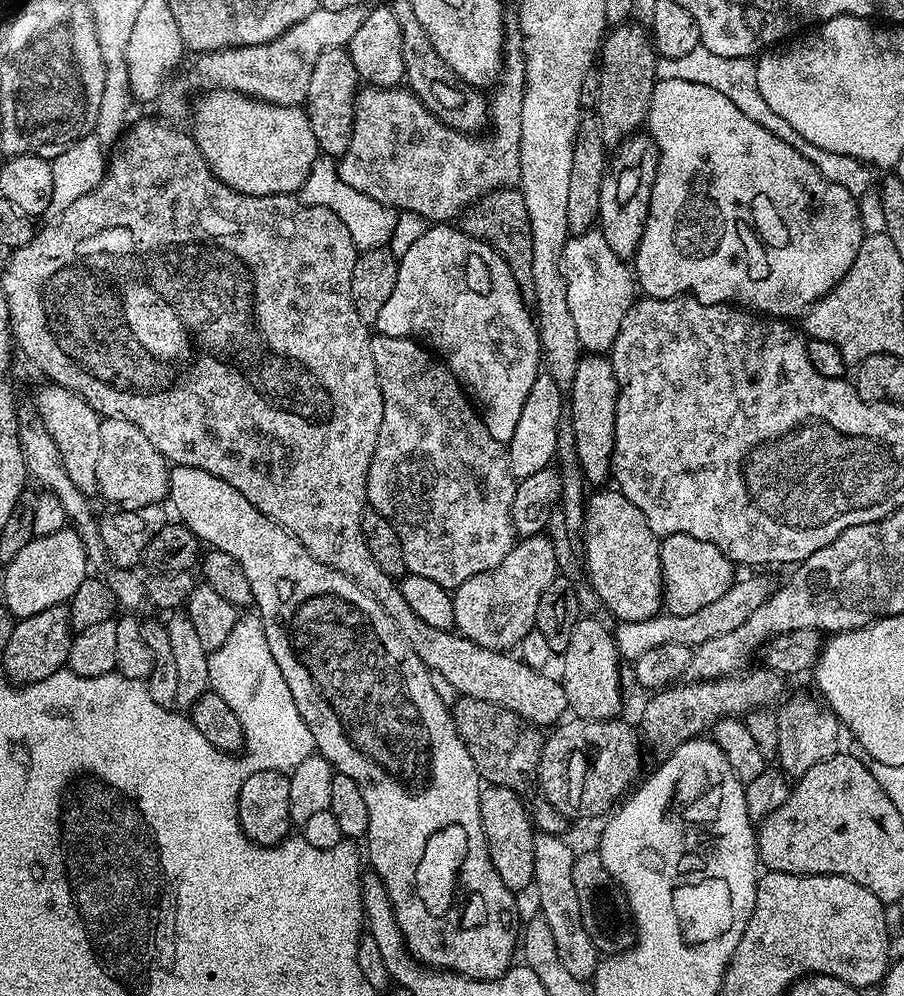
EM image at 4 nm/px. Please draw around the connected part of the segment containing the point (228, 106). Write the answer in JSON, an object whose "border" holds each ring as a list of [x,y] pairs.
{"border":[[[231,87],[205,91],[199,98],[192,112],[192,137],[216,179],[240,193],[269,193],[271,188],[265,181],[274,172],[274,146],[268,142],[265,107],[252,104],[249,97]]]}

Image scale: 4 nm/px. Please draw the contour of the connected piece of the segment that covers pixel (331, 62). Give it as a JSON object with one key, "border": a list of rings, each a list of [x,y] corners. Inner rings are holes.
{"border":[[[339,48],[326,50],[322,58],[313,62],[308,72],[308,103],[306,111],[312,127],[312,138],[317,153],[342,154],[350,150],[352,127],[355,120],[355,102],[361,73],[351,51]],[[356,83],[358,84],[356,86]]]}

